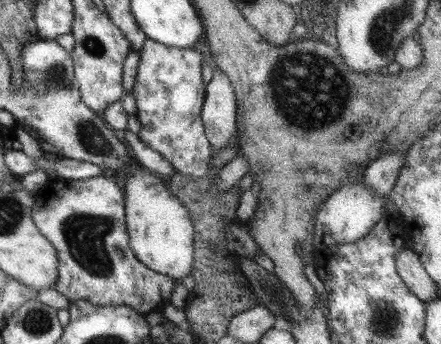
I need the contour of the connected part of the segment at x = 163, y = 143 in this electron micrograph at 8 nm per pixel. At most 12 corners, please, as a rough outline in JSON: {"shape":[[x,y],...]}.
{"shape":[[147,38],[138,137],[190,180],[214,151],[201,55]]}

